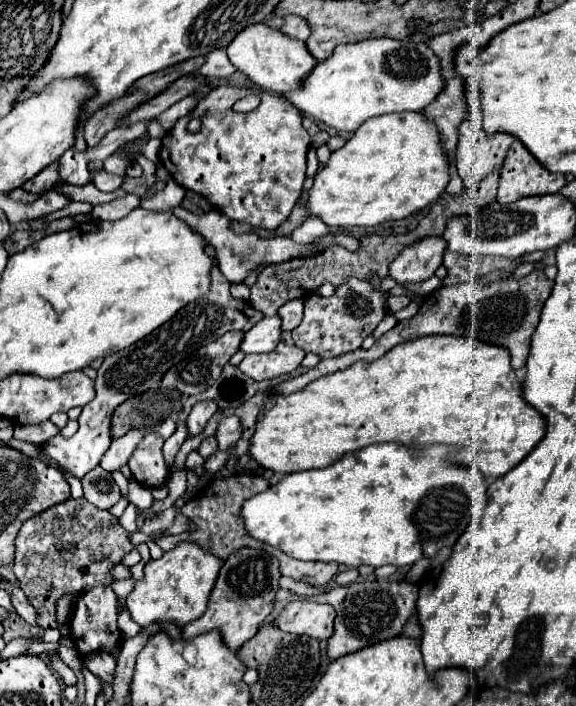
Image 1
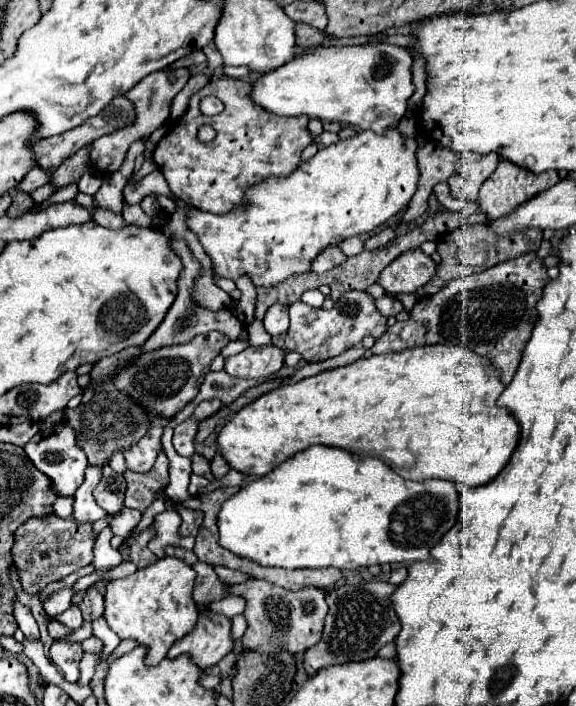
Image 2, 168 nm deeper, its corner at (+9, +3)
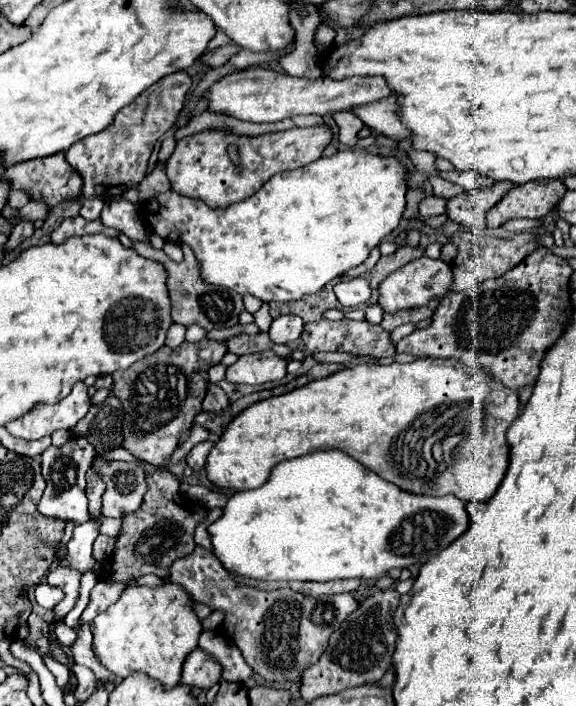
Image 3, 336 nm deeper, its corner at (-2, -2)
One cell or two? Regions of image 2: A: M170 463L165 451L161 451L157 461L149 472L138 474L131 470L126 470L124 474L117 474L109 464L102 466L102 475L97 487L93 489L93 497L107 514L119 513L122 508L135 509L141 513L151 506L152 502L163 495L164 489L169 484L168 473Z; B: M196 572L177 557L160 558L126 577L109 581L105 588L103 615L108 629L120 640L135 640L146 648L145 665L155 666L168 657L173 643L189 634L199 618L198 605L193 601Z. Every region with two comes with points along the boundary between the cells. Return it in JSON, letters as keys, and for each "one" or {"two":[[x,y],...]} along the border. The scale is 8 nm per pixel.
{"A":{"two":[[124,474],[125,490],[124,506]]},"B":"one"}

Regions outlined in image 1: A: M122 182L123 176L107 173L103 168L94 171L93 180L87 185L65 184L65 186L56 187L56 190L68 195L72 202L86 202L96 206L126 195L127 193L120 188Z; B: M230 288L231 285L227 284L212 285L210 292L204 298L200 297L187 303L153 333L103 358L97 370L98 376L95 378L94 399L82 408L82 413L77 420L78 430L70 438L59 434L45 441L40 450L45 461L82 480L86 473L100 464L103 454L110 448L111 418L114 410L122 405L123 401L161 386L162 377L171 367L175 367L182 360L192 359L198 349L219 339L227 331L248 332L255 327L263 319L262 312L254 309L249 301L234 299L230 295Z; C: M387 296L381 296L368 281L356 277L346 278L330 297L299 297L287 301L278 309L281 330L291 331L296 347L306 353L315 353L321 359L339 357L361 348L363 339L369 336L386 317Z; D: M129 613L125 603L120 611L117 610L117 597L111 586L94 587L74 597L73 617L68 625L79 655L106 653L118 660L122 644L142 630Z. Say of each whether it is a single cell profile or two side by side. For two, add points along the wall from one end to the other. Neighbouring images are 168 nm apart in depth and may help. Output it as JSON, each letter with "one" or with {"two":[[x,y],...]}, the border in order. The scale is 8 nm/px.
{"A":{"two":[[91,183],[104,191],[119,188]]},"B":"one","C":{"two":[[305,298],[301,320],[291,331]]},"D":{"two":[[118,611],[115,620],[123,633],[125,641]]}}

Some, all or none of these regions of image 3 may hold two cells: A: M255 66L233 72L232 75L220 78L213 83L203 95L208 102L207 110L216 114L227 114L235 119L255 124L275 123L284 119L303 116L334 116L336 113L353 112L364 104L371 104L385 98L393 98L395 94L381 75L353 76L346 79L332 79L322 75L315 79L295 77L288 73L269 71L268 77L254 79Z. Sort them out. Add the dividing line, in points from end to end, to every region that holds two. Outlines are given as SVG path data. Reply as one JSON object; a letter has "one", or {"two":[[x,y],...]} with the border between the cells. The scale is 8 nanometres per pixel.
{"A":"one"}

